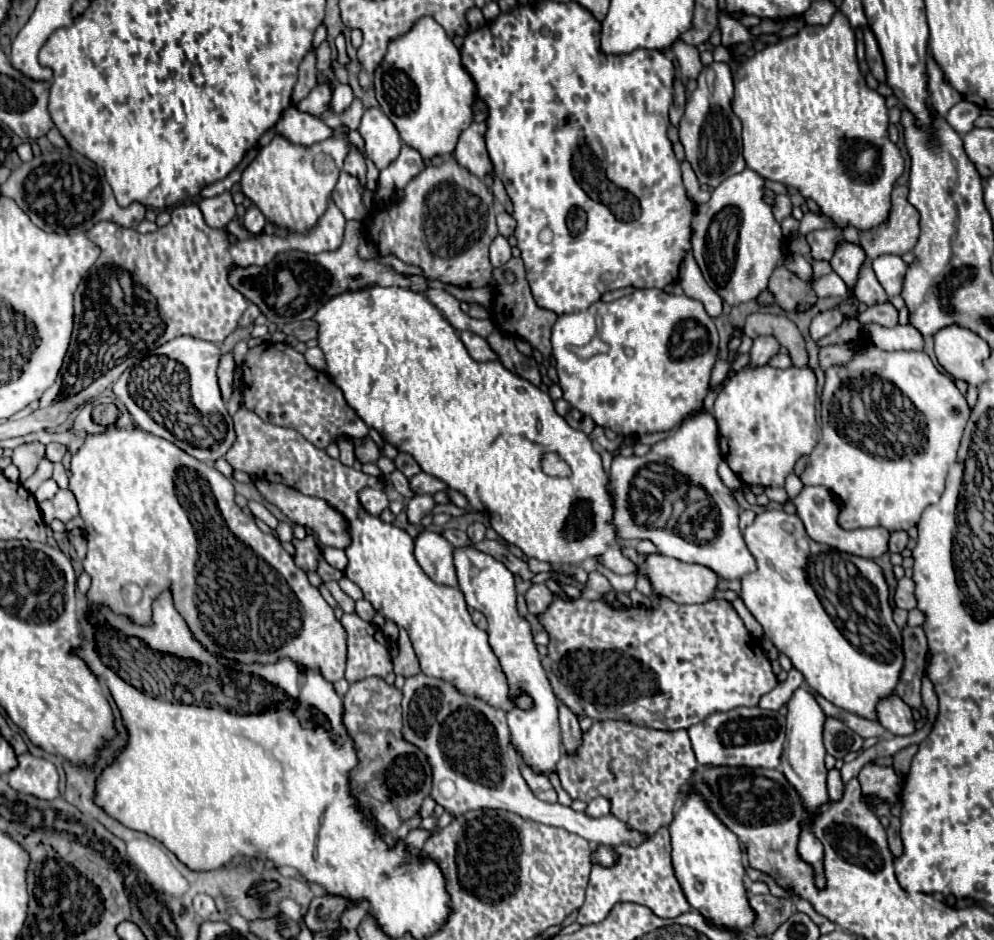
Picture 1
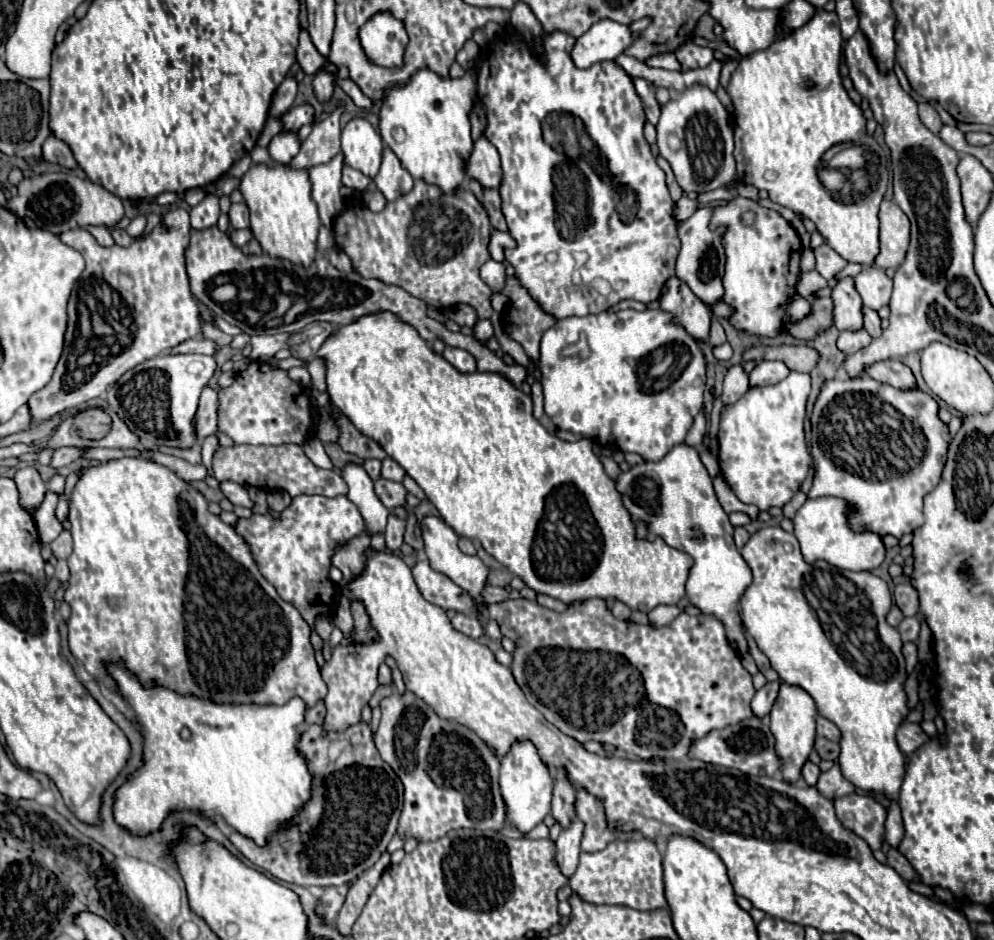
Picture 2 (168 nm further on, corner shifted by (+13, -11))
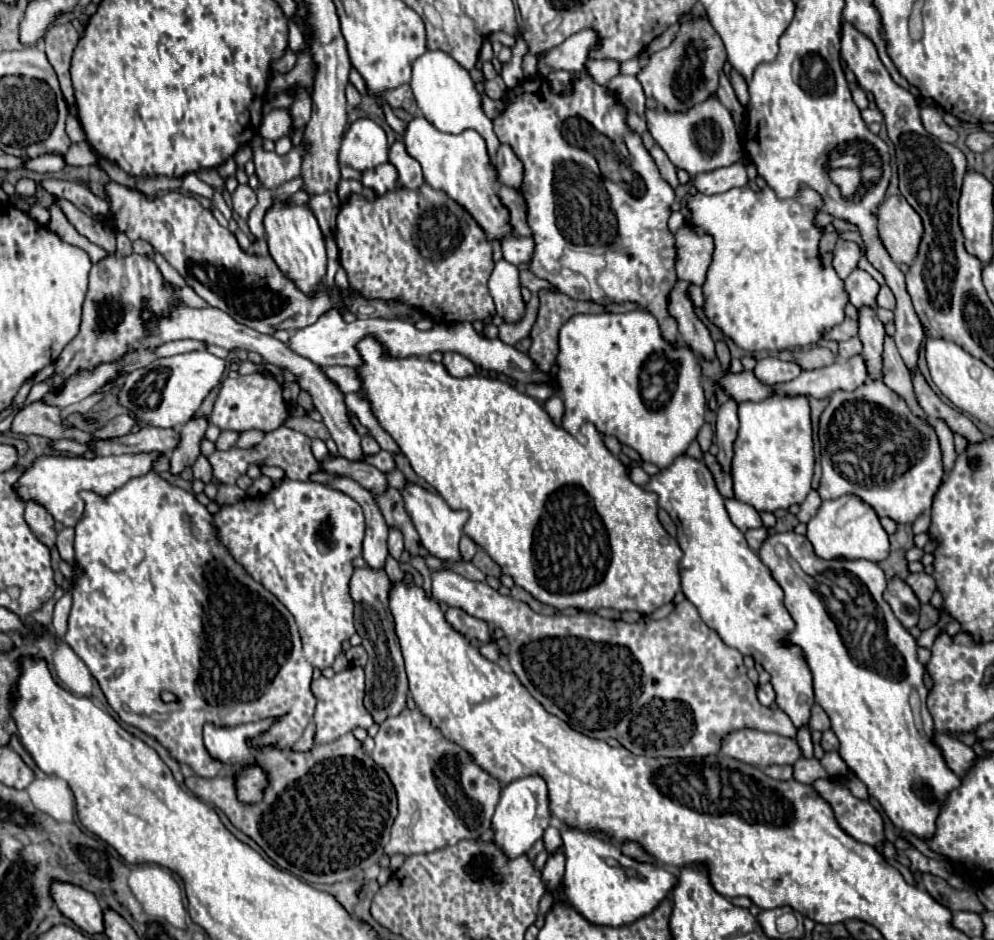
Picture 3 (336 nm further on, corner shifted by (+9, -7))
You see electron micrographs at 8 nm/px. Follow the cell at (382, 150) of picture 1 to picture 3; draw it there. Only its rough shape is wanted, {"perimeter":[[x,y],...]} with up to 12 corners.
{"perimeter":[[360,118],[344,134],[340,164],[370,170],[388,160],[384,130]]}

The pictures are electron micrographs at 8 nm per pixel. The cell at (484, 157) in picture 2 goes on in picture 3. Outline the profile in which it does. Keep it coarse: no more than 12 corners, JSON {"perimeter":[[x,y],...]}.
{"perimeter":[[500,144],[500,182],[520,188],[524,164],[508,144]]}

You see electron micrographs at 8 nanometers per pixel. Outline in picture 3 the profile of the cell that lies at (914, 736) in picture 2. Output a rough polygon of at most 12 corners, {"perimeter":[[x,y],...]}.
{"perimeter":[[936,734],[948,768],[960,778],[970,772],[976,754],[964,742]]}

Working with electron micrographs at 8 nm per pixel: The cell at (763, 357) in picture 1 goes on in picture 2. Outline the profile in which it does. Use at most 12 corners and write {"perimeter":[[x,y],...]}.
{"perimeter":[[742,364],[730,366],[722,390],[724,404],[736,402],[748,388]]}

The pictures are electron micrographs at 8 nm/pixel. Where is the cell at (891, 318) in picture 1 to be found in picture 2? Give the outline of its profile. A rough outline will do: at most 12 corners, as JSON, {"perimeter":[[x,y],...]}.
{"perimeter":[[844,330],[838,348],[854,354],[872,342],[872,336],[860,330]]}

